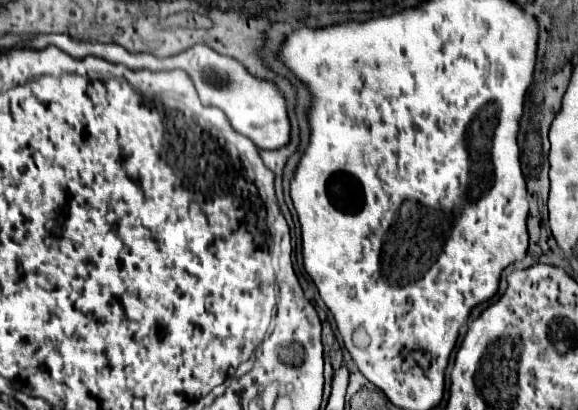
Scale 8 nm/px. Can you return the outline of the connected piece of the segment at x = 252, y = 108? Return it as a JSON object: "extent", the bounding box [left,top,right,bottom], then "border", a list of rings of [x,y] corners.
{"extent":[21,34,291,150],"border":[[[35,34],[31,42],[23,42],[21,46],[27,48],[45,48],[45,46],[57,46],[63,52],[71,54],[73,58],[85,58],[85,56],[97,56],[103,60],[109,60],[113,64],[123,64],[131,70],[175,70],[181,68],[185,70],[193,82],[195,88],[199,92],[199,98],[205,106],[217,106],[225,112],[225,116],[229,118],[231,126],[251,138],[261,150],[279,150],[283,146],[289,144],[291,140],[291,122],[287,116],[287,102],[283,92],[277,88],[277,84],[273,80],[265,80],[265,78],[257,78],[253,76],[239,60],[233,60],[229,56],[221,56],[219,52],[211,50],[207,44],[195,44],[179,54],[167,56],[167,58],[159,58],[151,52],[129,52],[125,48],[121,48],[121,44],[101,44],[101,42],[85,42],[85,40],[73,40],[69,34]]]}

